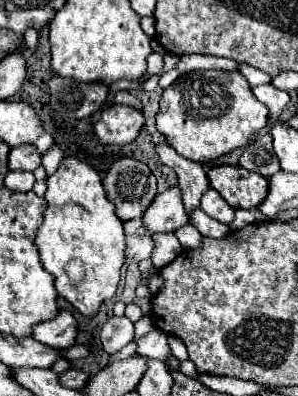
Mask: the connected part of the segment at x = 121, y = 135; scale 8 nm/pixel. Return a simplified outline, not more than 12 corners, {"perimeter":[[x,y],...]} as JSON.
{"perimeter":[[131,106],[105,108],[93,124],[101,144],[131,144],[143,114]]}

